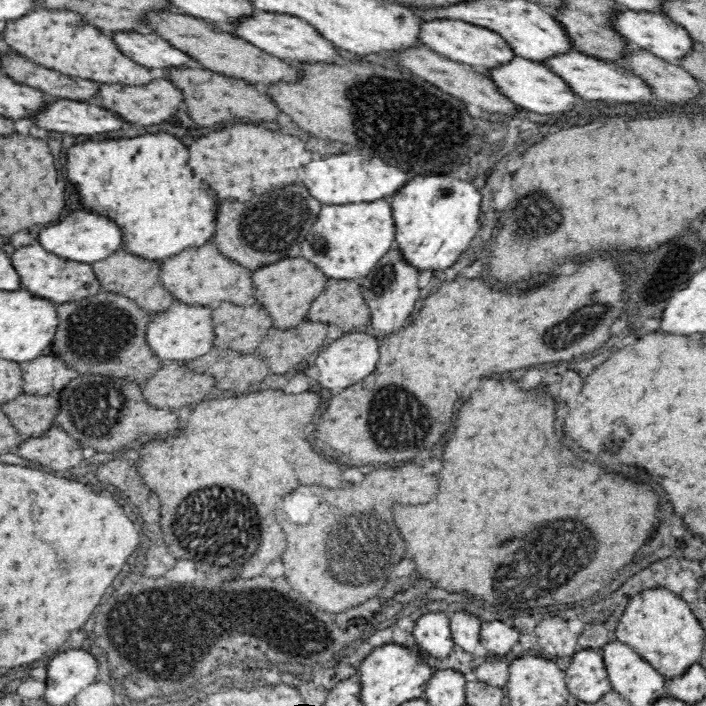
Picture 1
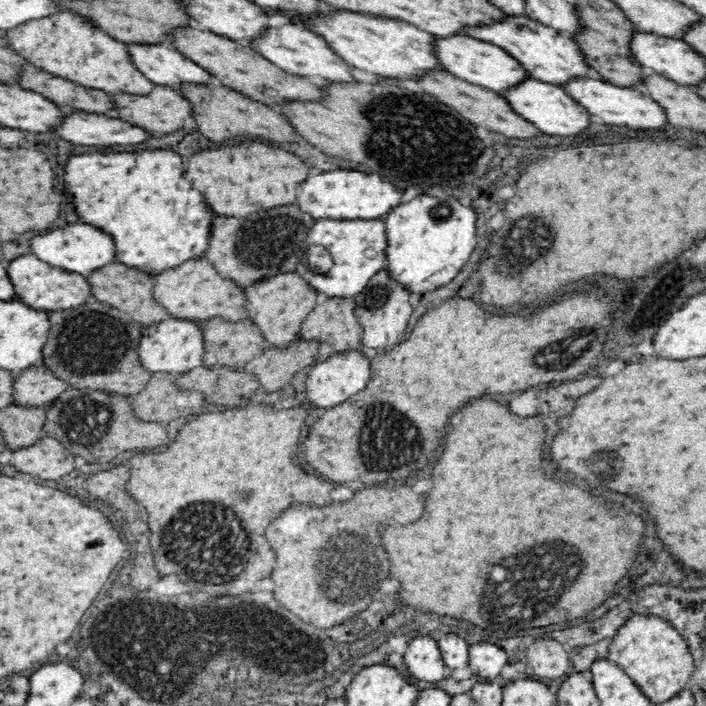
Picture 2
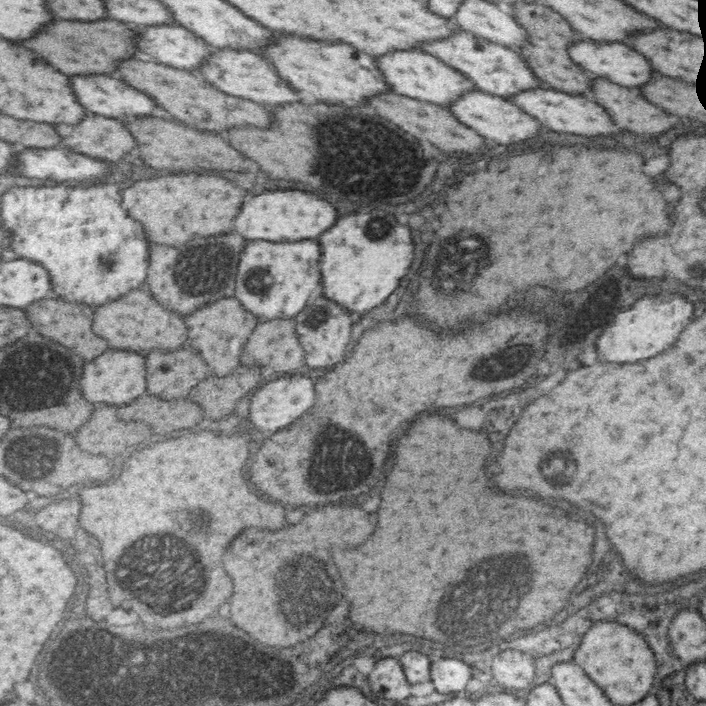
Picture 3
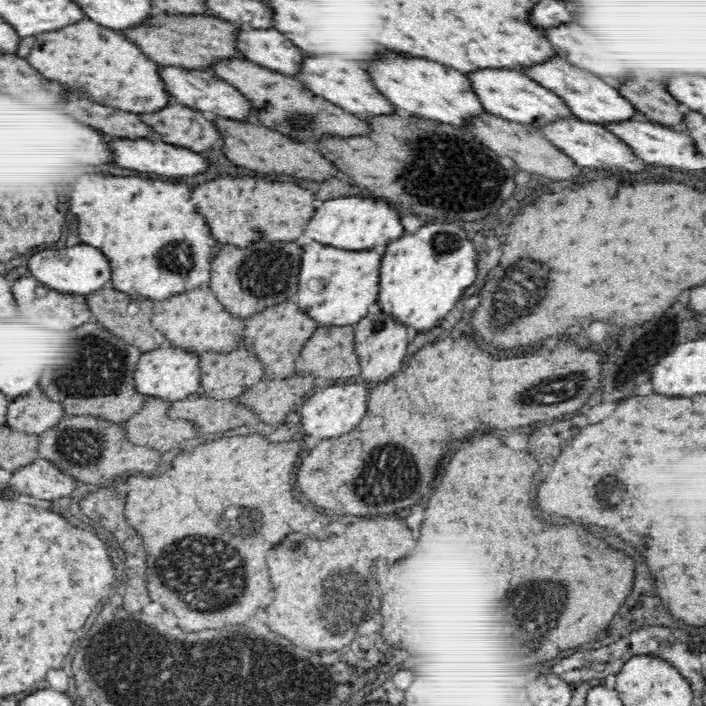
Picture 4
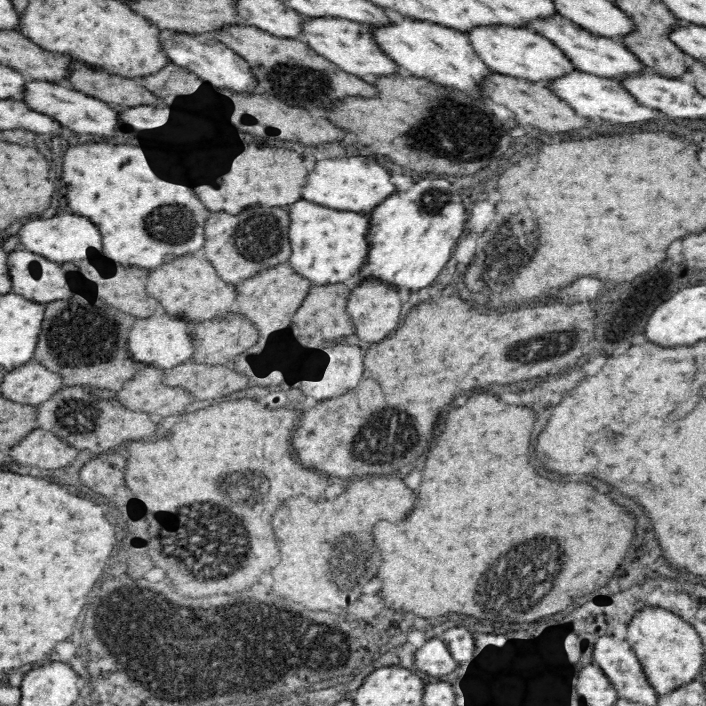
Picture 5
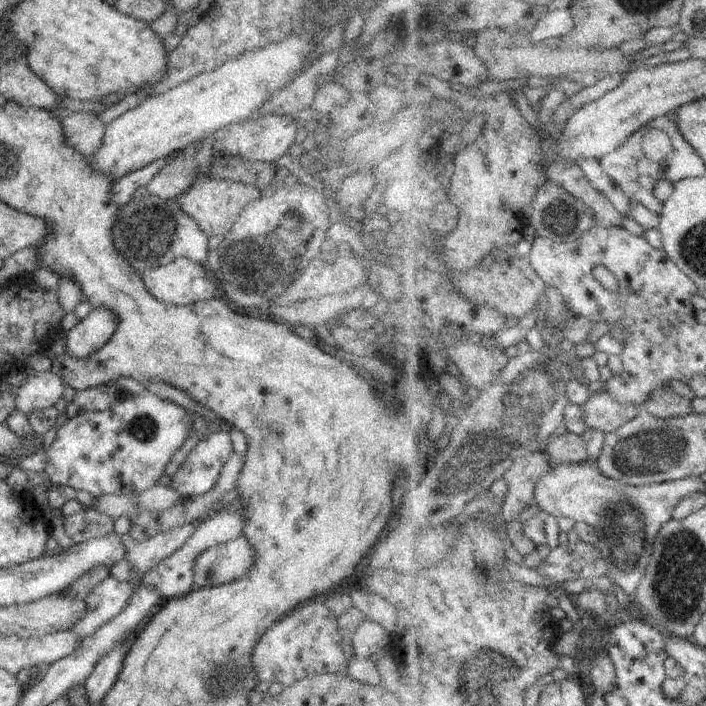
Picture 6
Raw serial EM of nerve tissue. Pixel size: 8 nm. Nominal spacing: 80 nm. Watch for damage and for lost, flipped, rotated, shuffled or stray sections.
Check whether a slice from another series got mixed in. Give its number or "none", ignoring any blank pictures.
6

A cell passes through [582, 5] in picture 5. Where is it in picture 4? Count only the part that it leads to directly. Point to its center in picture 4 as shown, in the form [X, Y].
[575, 43]

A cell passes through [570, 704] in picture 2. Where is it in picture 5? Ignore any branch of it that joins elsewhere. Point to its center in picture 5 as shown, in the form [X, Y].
[593, 688]

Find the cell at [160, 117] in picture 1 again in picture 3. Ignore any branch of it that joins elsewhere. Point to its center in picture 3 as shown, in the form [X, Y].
[107, 138]

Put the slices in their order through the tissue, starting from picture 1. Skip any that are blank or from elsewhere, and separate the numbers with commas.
1, 2, 3, 4, 5

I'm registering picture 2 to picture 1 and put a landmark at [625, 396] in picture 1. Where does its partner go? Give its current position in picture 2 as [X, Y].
[619, 417]

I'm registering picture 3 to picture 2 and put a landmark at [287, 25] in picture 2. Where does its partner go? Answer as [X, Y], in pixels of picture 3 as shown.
[216, 49]

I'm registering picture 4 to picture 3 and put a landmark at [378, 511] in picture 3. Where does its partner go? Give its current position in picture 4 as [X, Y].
[426, 523]

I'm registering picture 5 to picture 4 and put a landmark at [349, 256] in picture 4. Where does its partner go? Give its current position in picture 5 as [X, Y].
[343, 215]

